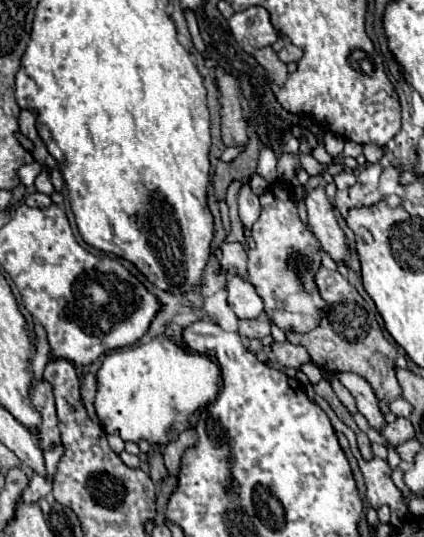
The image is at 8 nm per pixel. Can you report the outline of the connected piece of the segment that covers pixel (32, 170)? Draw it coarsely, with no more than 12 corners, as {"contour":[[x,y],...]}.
{"contour":[[29,163],[17,171],[21,183],[29,187],[41,171],[39,163]]}

